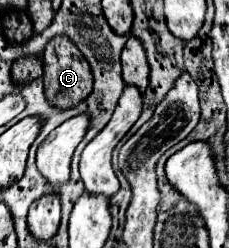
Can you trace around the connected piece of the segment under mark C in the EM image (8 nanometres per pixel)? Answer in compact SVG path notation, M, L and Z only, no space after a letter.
M53 36L47 42L43 50L43 80L45 80L47 100L59 108L77 106L93 90L93 74L91 74L89 62L67 36Z

